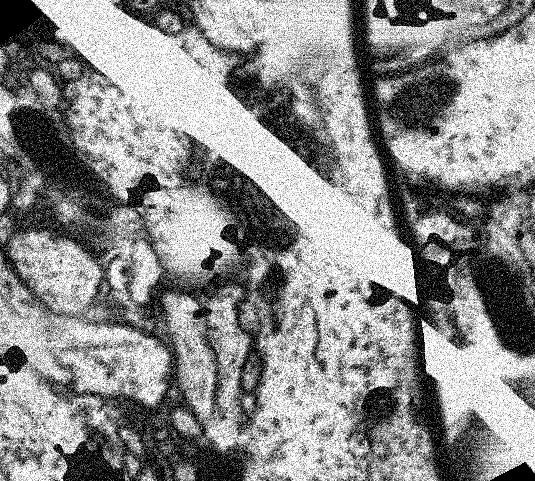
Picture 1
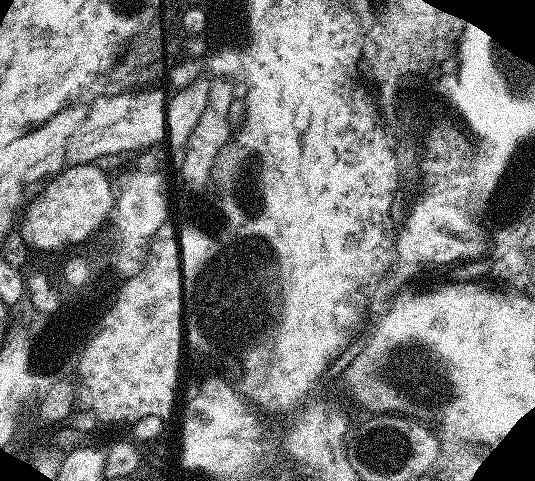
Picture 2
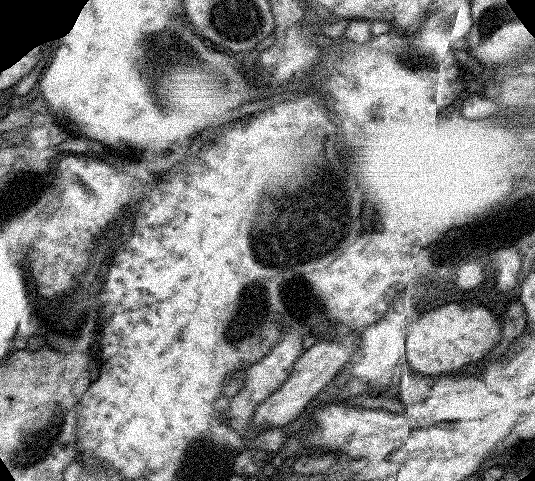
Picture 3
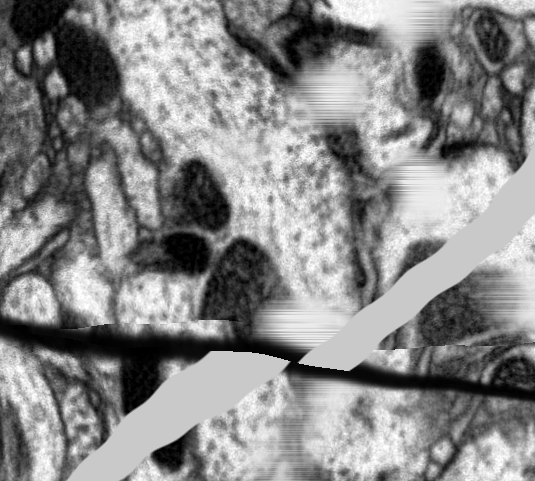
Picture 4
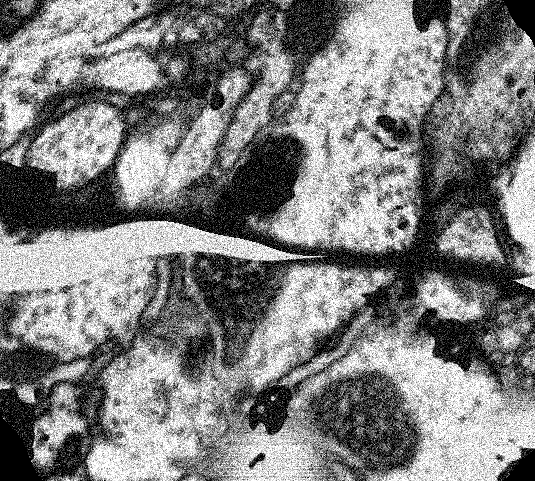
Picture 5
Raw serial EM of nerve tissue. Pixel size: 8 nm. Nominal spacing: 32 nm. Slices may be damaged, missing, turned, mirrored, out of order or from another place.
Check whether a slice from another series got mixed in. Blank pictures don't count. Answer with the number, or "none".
none

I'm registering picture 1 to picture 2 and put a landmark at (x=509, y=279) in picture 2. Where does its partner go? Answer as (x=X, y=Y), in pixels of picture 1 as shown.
(x=510, y=200)

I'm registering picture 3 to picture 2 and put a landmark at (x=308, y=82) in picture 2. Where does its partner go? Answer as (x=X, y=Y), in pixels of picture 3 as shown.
(x=150, y=381)

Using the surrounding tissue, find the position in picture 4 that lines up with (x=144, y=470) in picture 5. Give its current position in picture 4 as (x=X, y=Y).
(x=399, y=479)

